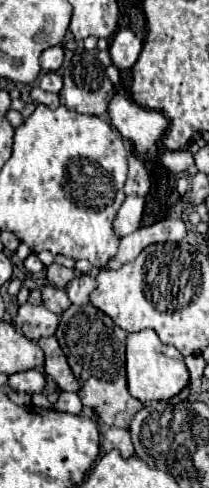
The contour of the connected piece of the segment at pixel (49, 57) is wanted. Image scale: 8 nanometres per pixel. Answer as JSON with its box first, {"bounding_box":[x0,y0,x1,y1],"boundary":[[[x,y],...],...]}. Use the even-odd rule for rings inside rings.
{"bounding_box":[39,47,63,71],"boundary":[[[49,47],[41,53],[39,57],[39,63],[41,63],[41,69],[43,71],[57,71],[63,63],[63,47]]]}

